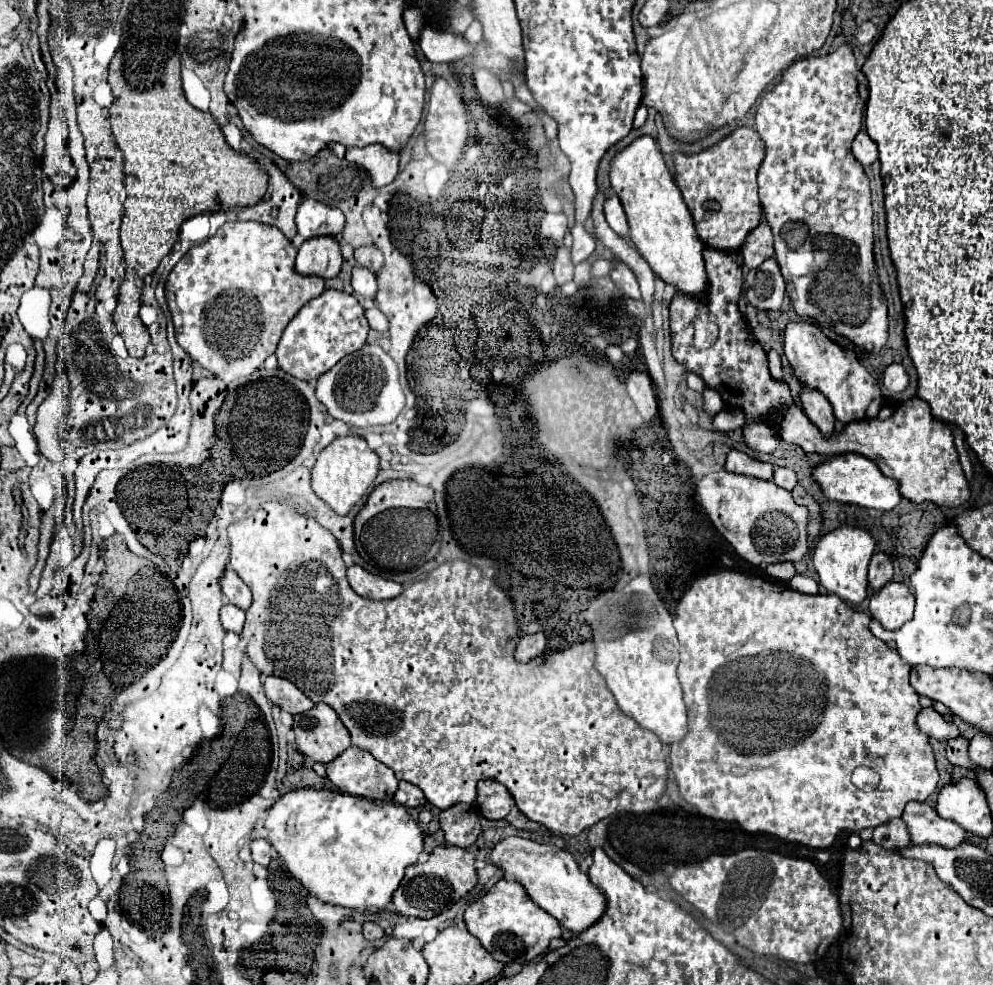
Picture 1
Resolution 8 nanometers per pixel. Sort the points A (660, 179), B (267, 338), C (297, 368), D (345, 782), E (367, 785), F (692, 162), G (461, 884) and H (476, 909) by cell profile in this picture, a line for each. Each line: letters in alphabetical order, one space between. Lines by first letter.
A
B
C
D E
F
G
H

